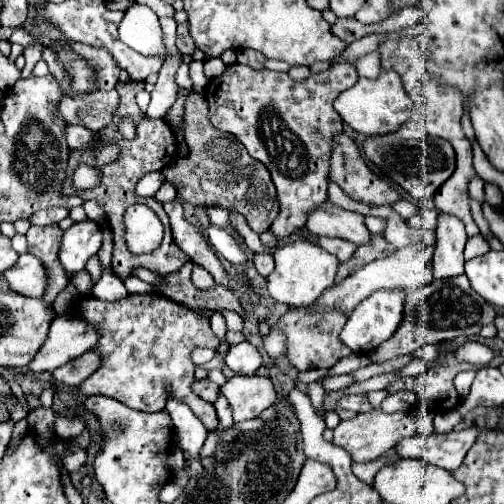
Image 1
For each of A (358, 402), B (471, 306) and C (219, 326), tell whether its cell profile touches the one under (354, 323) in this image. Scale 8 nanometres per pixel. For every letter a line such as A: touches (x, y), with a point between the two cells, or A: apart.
A: apart
B: touches (396, 329)
C: apart

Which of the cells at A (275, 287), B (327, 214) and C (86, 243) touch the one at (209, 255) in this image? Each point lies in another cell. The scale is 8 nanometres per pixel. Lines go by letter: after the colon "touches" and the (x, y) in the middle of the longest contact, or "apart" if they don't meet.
A: apart
B: apart
C: apart

